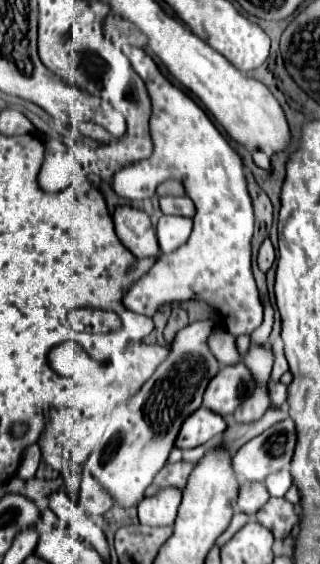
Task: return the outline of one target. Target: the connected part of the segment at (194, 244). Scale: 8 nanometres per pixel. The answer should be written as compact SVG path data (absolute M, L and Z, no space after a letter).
M124 45L122 51L130 59L134 71L144 79L152 101L150 135L154 153L140 163L120 169L112 179L112 187L120 197L138 201L152 197L162 181L178 179L196 205L193 229L192 219L186 217L162 215L158 219L156 231L162 253L177 250L158 258L150 273L126 293L124 305L134 313L152 317L158 307L166 303L198 300L212 305L222 315L221 321L228 333L236 337L250 335L262 323L262 305L250 267L254 213L242 159L214 127L210 117L160 73L158 65L144 49Z

